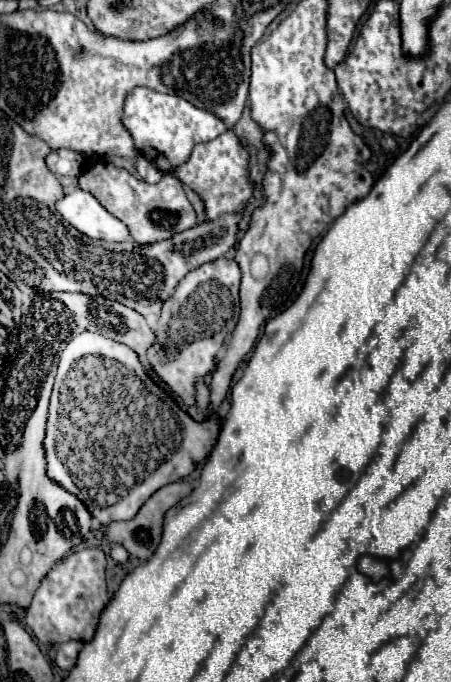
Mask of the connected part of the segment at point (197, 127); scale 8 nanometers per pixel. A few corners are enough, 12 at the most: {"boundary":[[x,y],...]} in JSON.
{"boundary":[[134,88],[124,124],[164,172],[222,120],[184,98]]}

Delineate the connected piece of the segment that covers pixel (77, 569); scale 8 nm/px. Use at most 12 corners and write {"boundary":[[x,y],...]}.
{"boundary":[[64,558],[26,626],[42,644],[92,640],[110,600],[106,564]]}

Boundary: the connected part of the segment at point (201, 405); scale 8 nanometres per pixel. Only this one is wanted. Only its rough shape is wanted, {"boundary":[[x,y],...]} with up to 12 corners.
{"boundary":[[196,382],[196,402],[184,410],[196,420],[208,412],[208,386]]}

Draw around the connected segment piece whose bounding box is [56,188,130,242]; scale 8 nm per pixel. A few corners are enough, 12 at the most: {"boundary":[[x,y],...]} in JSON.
{"boundary":[[66,192],[56,210],[80,234],[124,242],[128,228],[90,192]]}

